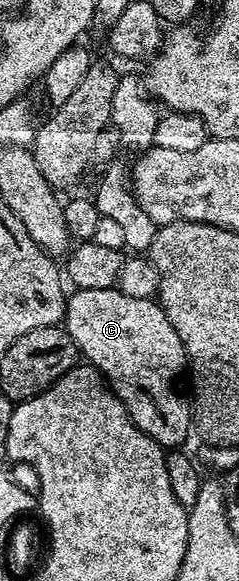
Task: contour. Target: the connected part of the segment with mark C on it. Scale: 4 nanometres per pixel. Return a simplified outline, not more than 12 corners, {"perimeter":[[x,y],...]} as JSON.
{"perimeter":[[76,288],[62,324],[154,443],[179,449],[178,330],[155,299]]}

